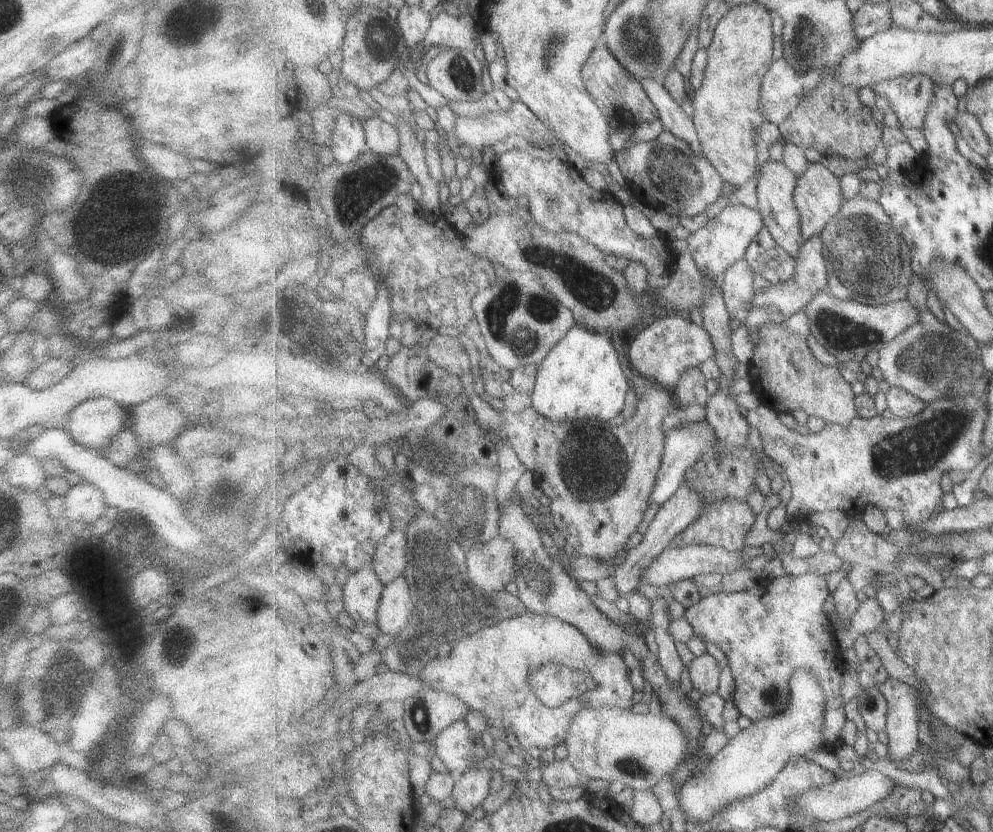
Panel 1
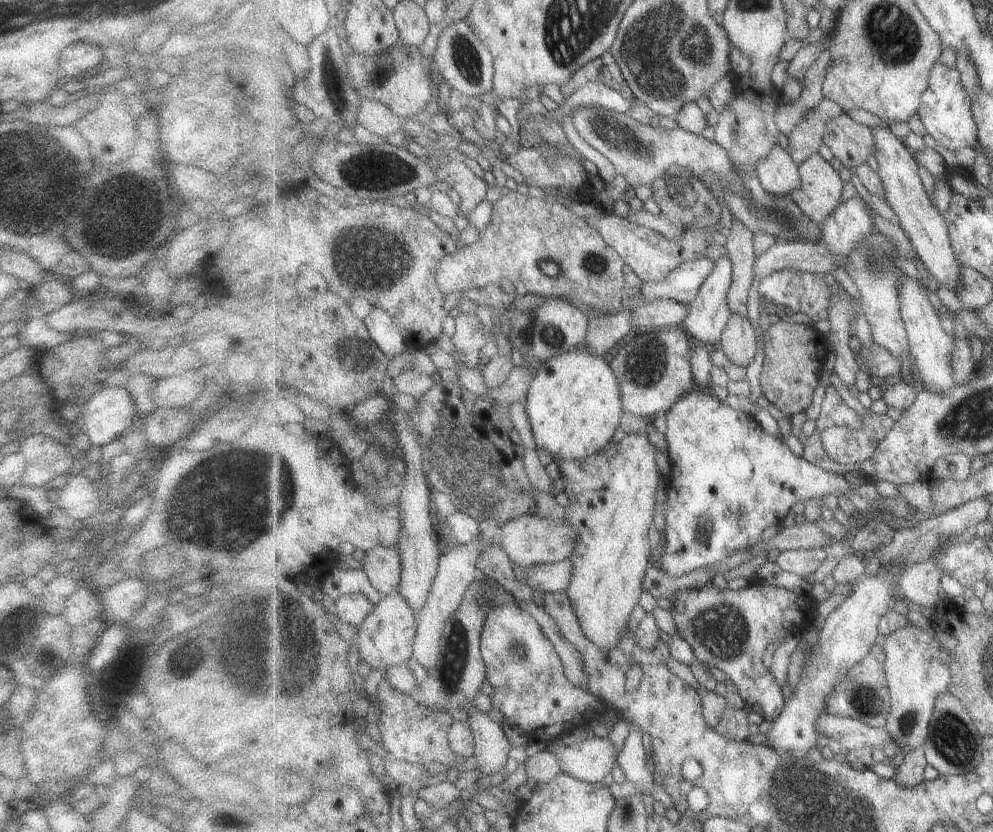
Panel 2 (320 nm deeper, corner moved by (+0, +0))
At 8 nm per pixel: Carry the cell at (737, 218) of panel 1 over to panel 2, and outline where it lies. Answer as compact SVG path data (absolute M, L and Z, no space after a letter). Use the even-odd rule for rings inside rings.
M727 255L715 260L713 272L707 276L703 286L699 288L697 298L689 306L689 314L682 321L681 327L696 342L713 345L719 343L723 337L723 332L727 328L727 322L731 318L728 294L733 284L734 267Z

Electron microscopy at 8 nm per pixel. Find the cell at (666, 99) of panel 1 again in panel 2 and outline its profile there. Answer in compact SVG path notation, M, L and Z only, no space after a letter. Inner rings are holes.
M732 218L729 233L726 233L726 254L734 267L733 284L728 294L732 314L747 316L747 298L755 276L754 233L743 224L743 220Z

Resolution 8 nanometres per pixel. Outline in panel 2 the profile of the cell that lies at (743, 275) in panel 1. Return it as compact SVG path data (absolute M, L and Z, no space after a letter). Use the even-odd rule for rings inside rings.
M731 314L719 342L726 358L739 367L746 369L757 356L757 332L743 314Z

